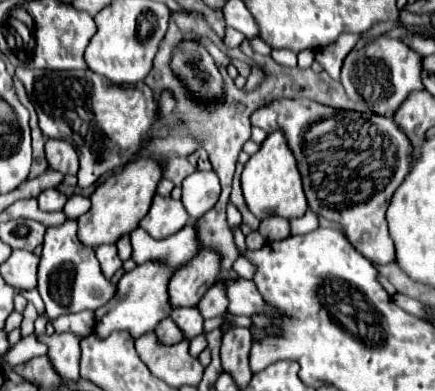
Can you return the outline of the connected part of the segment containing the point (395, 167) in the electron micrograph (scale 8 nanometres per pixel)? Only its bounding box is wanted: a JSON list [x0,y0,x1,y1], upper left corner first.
[252,99,410,265]

